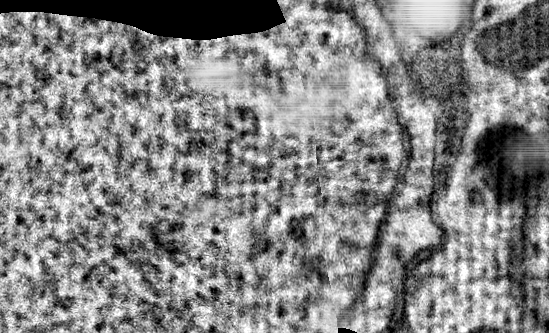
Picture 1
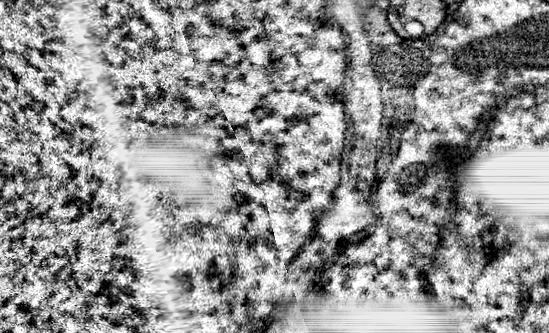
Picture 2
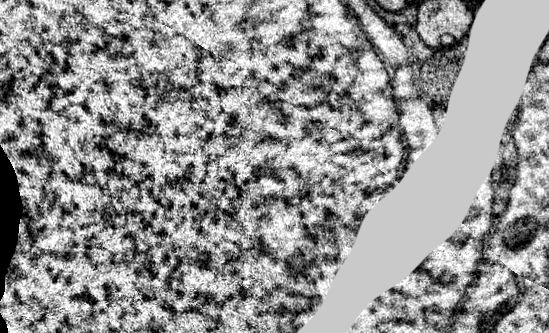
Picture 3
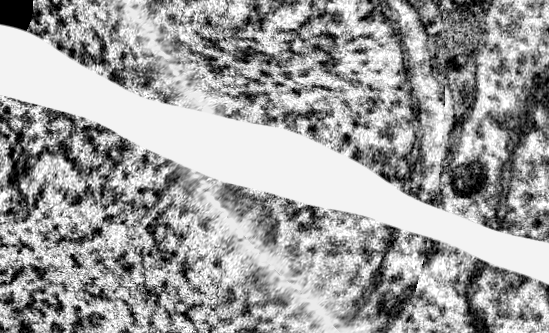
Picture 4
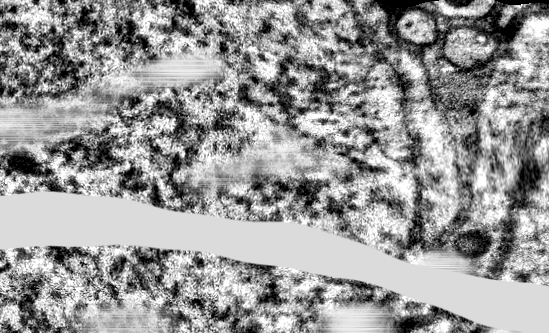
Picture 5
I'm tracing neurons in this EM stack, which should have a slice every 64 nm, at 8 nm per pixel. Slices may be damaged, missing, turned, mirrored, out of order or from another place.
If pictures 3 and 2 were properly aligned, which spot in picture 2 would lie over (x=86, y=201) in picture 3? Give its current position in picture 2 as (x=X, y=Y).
(x=12, y=149)

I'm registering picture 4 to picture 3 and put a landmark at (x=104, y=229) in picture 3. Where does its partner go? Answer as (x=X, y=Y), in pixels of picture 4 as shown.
(x=63, y=211)

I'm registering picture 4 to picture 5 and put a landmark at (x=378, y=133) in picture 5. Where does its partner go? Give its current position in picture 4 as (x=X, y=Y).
(x=382, y=91)

